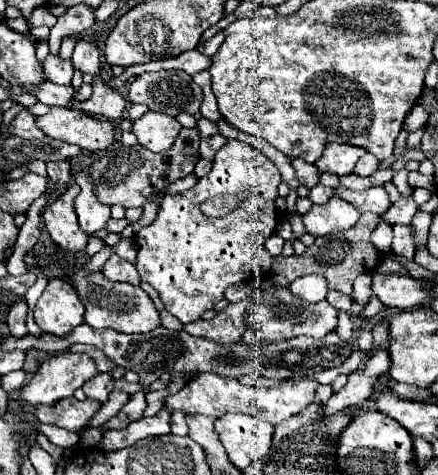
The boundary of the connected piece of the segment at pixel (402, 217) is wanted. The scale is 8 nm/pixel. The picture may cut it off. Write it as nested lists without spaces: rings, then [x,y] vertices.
[[[409,194],[409,196],[401,196],[395,204],[391,204],[391,208],[385,212],[385,218],[391,224],[411,224],[417,210],[419,206],[415,204],[413,194]]]

